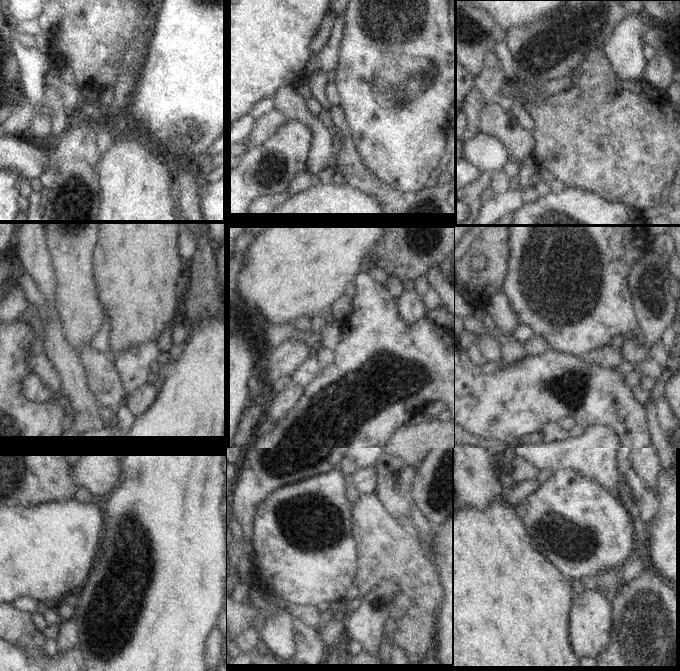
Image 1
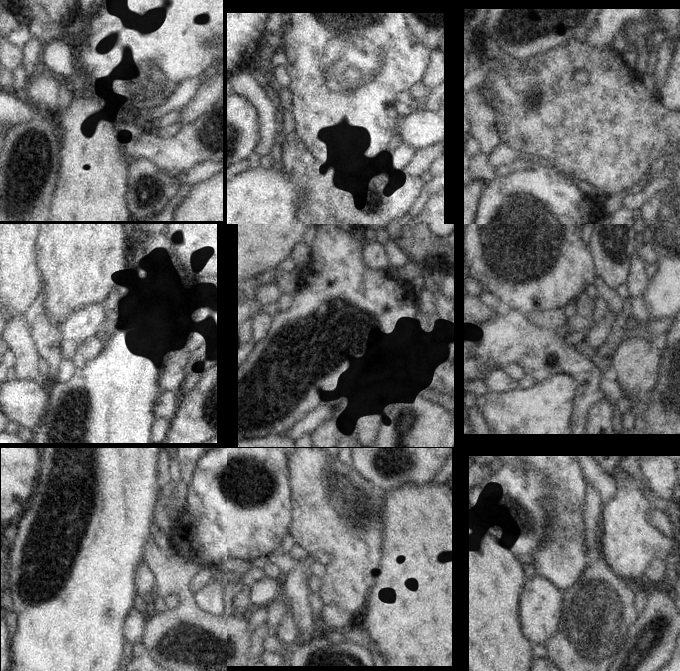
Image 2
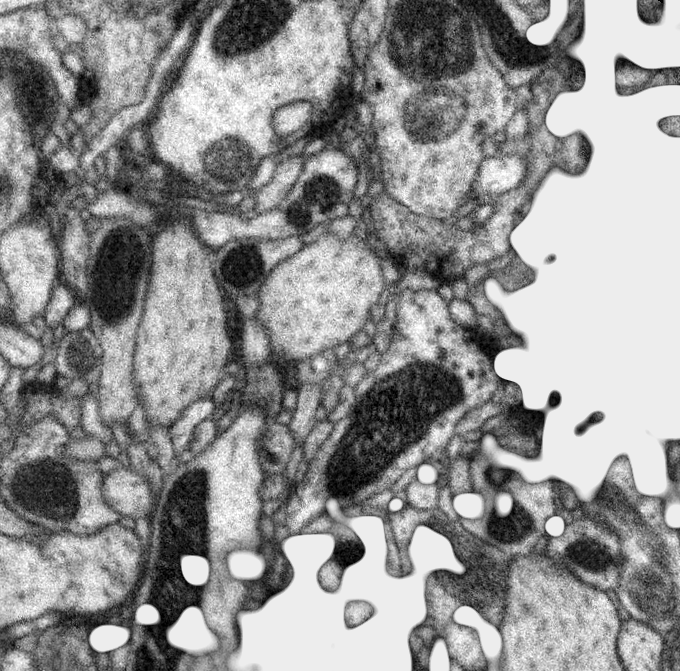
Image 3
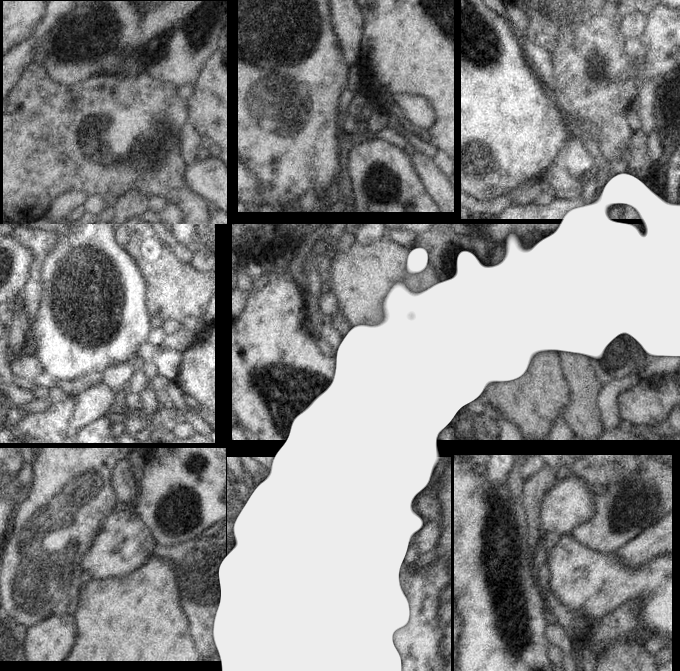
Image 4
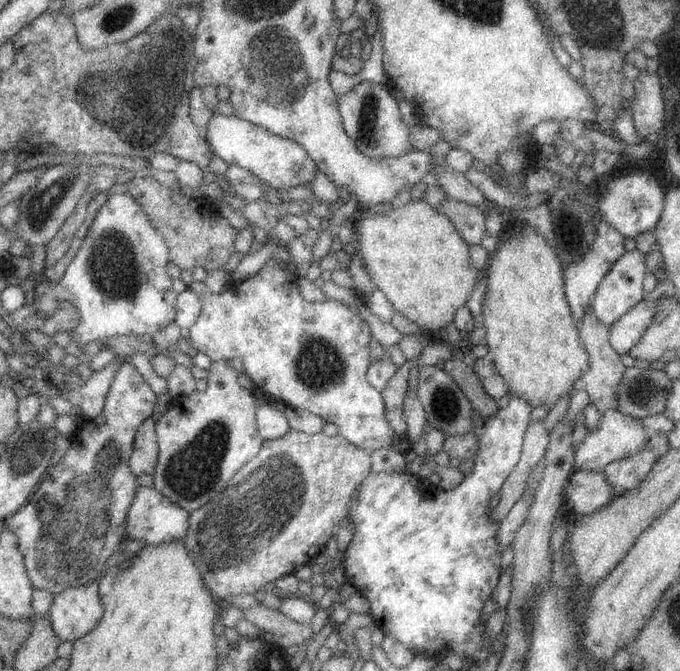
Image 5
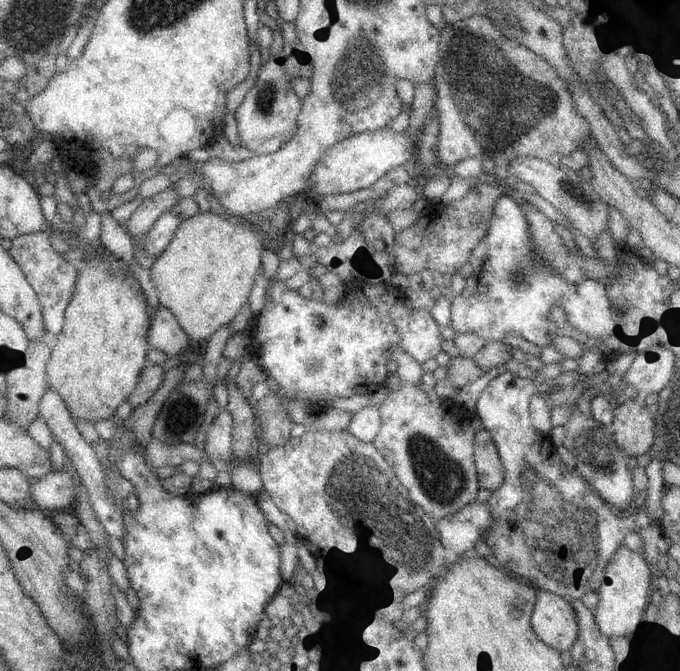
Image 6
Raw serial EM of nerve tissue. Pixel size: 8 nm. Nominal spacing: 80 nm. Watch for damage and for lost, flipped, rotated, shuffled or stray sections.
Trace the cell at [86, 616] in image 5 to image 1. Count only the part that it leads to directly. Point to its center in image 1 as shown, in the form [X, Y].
[590, 616]

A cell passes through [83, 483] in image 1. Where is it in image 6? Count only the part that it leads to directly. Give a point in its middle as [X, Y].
[3, 445]

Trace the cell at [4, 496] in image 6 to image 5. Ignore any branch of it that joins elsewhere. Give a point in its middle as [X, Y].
[625, 475]

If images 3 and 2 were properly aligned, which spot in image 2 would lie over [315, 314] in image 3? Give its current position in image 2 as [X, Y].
[212, 240]

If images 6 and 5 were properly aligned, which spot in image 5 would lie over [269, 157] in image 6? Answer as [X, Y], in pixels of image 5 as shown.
[368, 152]

